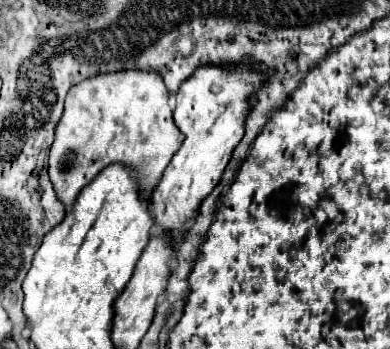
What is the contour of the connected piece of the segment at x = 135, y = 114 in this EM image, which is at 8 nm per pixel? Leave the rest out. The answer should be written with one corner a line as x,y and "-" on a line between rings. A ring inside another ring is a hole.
153,71
97,75
69,89
49,155
49,177
57,199
61,199
65,209
69,209
81,189
111,163
131,167
137,173
135,179
141,199
145,201
151,197
165,167
183,143
183,135
173,123
167,99
169,91
165,89
161,75
155,75

